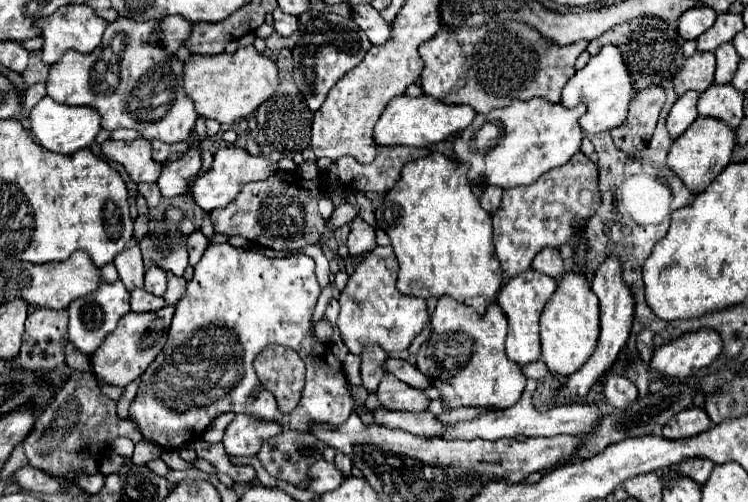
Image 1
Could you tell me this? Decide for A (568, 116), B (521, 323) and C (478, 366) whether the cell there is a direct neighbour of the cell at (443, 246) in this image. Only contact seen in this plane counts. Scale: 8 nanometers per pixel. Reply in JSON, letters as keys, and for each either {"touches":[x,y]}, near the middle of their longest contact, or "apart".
{"A":{"touches":[468,168]},"B":{"touches":[499,289]},"C":{"touches":[467,304]}}

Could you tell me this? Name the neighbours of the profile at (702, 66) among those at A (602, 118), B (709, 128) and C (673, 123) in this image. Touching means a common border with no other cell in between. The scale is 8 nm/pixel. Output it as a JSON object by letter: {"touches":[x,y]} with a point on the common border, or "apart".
{"A":"apart","B":"apart","C":{"touches":[690,90]}}

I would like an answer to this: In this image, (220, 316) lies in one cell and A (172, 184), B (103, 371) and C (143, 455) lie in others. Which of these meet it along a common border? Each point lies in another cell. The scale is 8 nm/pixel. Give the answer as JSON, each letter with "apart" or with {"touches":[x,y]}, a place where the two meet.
{"A":"apart","B":{"touches":[163,345]},"C":{"touches":[153,442]}}

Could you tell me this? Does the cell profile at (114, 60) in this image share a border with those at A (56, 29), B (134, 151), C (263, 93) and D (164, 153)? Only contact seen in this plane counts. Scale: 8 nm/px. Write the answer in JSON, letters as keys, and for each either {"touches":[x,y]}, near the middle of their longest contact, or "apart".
{"A":{"touches":[80,52]},"B":{"touches":[146,138]},"C":{"touches":[185,93]},"D":{"touches":[171,143]}}

